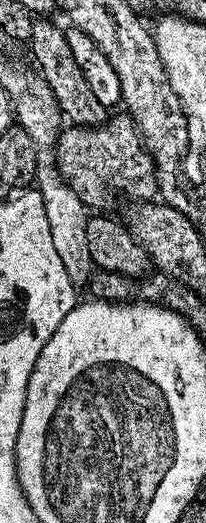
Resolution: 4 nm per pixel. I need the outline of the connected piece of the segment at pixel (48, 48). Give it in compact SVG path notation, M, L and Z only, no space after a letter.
M48 18L33 19L33 29L26 41L26 47L32 51L32 56L36 59L34 61L35 67L46 82L46 86L50 86L61 113L67 119L69 116L72 119L69 121L73 125L82 128L95 128L97 124L103 124L108 119L109 109L104 108L102 102L98 102L96 95L90 91L86 78L82 78L82 70L70 50L70 42L63 27L60 29L58 25L51 24Z

